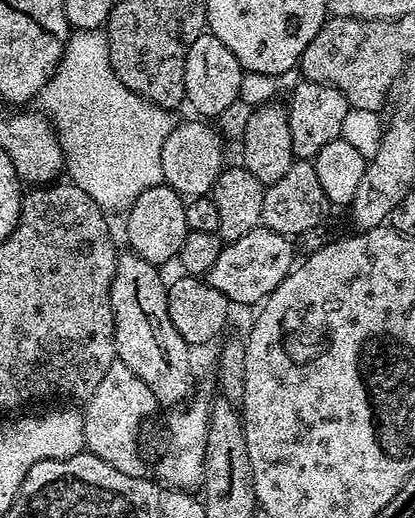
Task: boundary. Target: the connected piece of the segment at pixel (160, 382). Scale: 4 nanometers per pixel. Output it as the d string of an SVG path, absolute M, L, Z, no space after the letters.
M122 253L111 280L109 303L113 313L116 361L131 368L131 372L135 372L135 376L151 388L155 400L162 407L177 408L194 393L193 358L189 355L192 354L191 348L183 336L179 336L175 324L171 324L171 316L167 312L169 291L166 279L161 279L161 273L158 267L137 254Z

